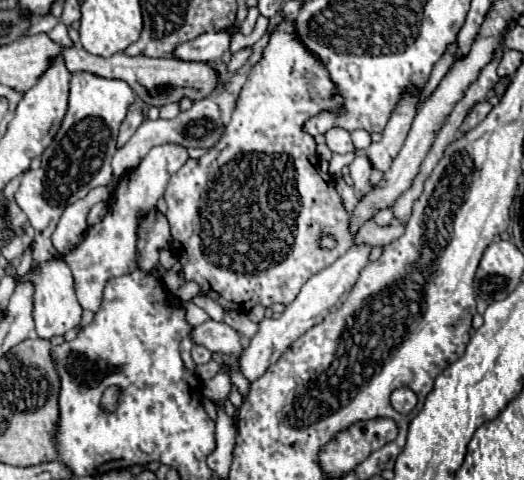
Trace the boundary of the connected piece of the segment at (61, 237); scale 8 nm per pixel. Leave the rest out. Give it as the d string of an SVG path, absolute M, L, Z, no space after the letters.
M94 187L84 199L66 207L66 211L54 231L54 239L52 239L52 243L60 255L66 255L82 239L84 231L88 229L88 225L86 225L88 209L100 201L106 201L108 195L110 195L108 187Z

